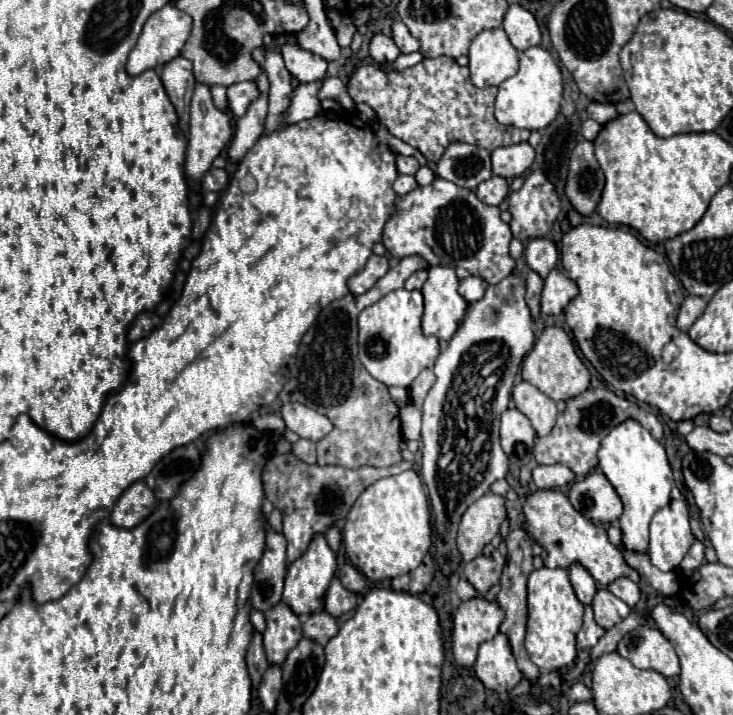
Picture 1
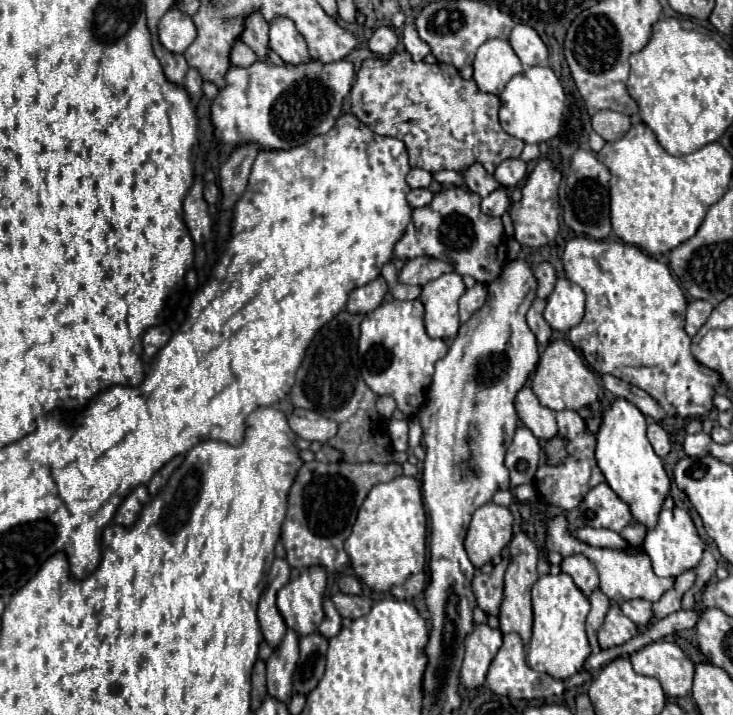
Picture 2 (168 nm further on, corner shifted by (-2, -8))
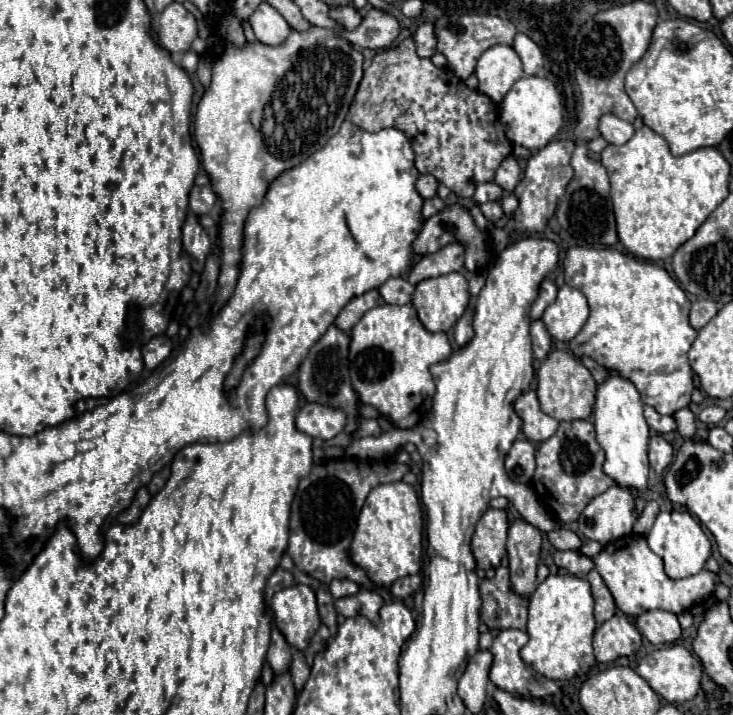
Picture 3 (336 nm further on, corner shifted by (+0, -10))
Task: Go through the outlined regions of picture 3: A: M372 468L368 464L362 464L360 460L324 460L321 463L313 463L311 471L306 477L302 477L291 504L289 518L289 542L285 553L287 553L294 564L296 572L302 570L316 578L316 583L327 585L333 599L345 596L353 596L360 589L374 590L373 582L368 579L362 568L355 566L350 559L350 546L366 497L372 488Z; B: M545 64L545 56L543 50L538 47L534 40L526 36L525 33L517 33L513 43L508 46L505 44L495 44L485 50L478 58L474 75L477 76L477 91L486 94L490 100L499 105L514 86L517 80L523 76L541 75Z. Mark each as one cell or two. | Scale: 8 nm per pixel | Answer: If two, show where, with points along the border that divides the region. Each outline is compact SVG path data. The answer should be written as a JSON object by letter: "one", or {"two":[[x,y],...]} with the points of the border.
{"A":{"two":[[328,585],[335,578],[346,578],[351,579],[361,588]]},"B":{"two":[[511,44],[522,64],[524,75]]}}

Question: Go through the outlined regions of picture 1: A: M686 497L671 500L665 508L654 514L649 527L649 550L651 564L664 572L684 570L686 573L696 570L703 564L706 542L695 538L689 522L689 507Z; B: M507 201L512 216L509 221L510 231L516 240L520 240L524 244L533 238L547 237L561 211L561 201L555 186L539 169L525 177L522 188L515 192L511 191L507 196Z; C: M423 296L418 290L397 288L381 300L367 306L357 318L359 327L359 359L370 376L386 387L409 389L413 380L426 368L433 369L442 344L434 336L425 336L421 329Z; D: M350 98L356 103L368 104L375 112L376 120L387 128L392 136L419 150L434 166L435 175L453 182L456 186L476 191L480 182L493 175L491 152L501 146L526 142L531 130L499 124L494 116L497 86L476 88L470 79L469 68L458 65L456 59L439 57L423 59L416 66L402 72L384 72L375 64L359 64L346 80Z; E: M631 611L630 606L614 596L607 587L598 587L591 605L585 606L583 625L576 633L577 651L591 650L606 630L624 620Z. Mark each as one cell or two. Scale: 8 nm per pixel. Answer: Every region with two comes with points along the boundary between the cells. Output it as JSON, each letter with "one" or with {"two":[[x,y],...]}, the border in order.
{"A":{"two":[[695,538],[679,563],[680,569]]},"B":"one","C":"one","D":{"two":[[490,152],[485,147],[474,143],[454,140],[442,151],[433,165]]},"E":{"two":[[591,605],[594,619],[606,629]]}}

